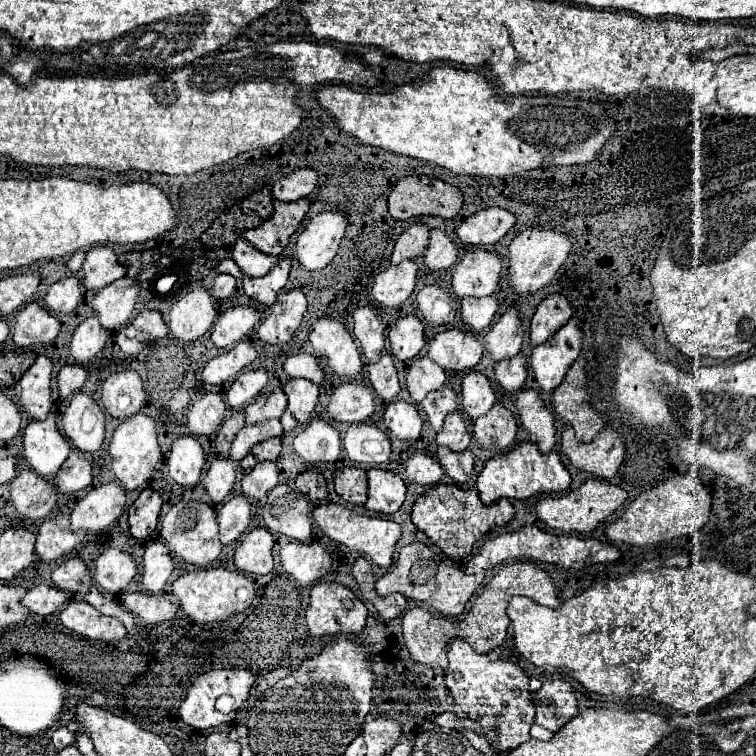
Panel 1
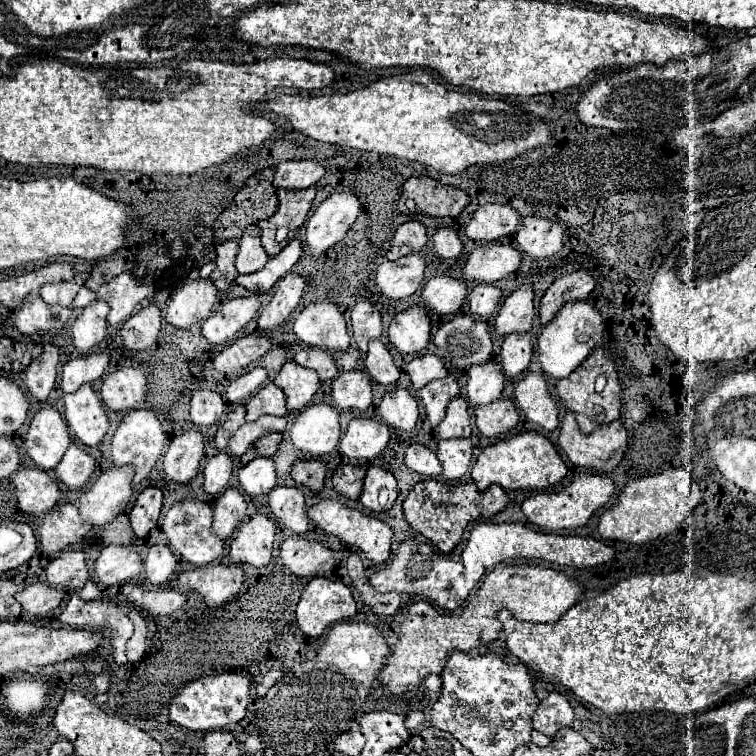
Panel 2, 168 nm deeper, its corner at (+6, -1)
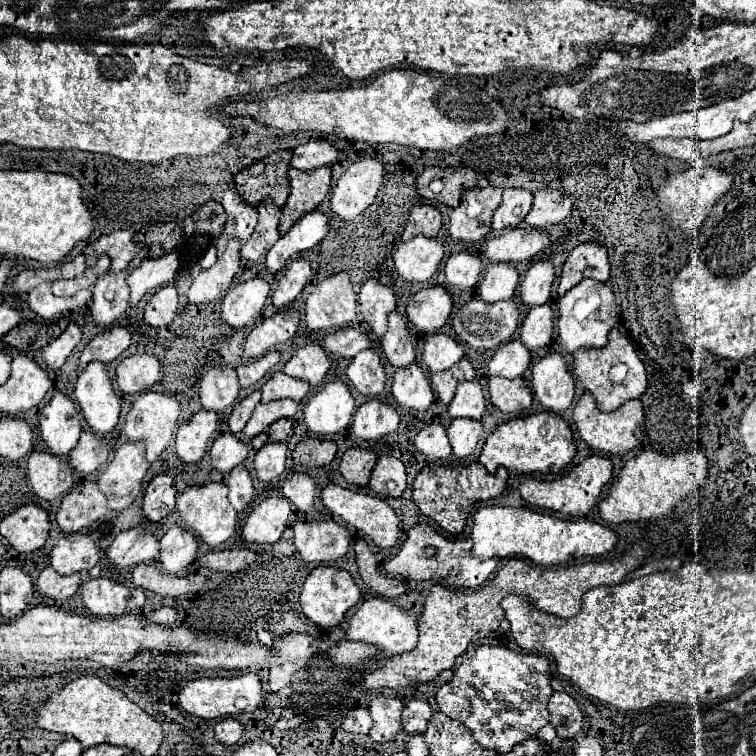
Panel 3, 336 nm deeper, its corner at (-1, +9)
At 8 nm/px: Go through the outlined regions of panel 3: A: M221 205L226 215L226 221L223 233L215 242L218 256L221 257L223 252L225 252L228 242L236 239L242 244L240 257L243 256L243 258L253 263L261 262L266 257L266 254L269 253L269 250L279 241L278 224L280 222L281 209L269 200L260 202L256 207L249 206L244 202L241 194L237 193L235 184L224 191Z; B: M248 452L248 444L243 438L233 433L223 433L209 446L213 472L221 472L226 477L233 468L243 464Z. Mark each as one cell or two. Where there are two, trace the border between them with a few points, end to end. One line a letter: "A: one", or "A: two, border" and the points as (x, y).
A: two, border (256, 207), (257, 221), (248, 240), (242, 245)
B: one

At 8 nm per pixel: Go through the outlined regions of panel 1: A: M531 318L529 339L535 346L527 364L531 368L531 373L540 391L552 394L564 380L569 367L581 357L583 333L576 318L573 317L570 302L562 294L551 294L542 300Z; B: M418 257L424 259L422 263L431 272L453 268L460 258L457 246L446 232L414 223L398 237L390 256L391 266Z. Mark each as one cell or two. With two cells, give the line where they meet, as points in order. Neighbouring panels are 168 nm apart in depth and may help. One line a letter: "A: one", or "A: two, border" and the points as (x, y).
A: two, border (573, 317), (560, 326), (546, 340), (535, 346)
B: two, border (431, 229), (427, 243), (421, 257)

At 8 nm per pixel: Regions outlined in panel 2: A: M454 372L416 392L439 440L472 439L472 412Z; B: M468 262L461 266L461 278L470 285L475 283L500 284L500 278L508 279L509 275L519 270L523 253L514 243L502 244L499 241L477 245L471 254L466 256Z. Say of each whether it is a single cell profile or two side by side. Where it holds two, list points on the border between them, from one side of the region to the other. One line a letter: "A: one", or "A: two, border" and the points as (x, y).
A: two, border (462, 394), (457, 395), (447, 405), (443, 417), (433, 427)
B: one

